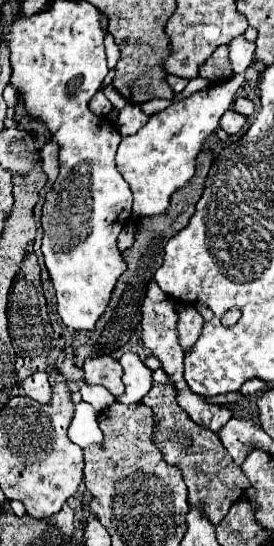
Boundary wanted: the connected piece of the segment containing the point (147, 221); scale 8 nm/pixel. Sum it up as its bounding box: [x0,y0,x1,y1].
[74,151,212,367]

